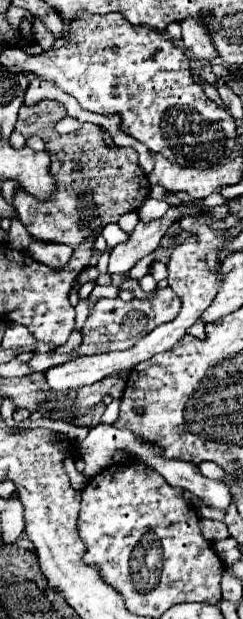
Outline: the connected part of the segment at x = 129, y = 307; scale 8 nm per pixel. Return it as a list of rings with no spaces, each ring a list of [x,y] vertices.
[[[156,289],[152,293],[152,297],[148,299],[130,299],[130,301],[122,301],[120,297],[116,299],[98,299],[82,327],[82,345],[78,349],[74,349],[70,355],[78,357],[78,355],[96,355],[96,353],[110,353],[110,351],[126,351],[130,347],[134,347],[134,343],[138,343],[138,339],[146,337],[154,327],[172,321],[178,311],[180,311],[180,299],[178,295],[170,289]]]

